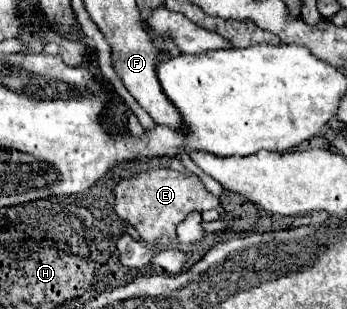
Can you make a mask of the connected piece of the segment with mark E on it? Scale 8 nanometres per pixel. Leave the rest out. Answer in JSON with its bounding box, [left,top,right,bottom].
[115,168,219,246]

